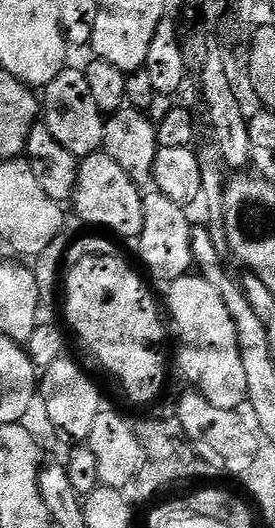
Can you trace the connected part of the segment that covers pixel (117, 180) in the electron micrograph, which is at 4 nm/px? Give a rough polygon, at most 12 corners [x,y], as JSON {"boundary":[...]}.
{"boundary":[[105,152],[78,163],[72,207],[90,225],[134,240],[139,183]]}

